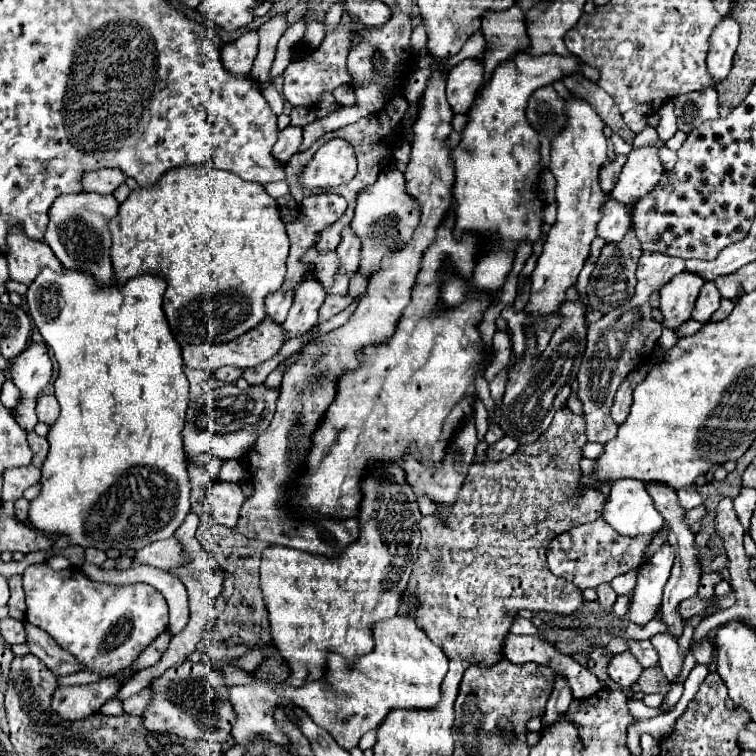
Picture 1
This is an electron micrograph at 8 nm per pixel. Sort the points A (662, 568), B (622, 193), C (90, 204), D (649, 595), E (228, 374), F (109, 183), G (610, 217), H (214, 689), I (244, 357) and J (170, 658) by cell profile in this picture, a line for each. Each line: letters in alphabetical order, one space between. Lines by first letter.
A D
B
C
E
F
G
H
I
J

